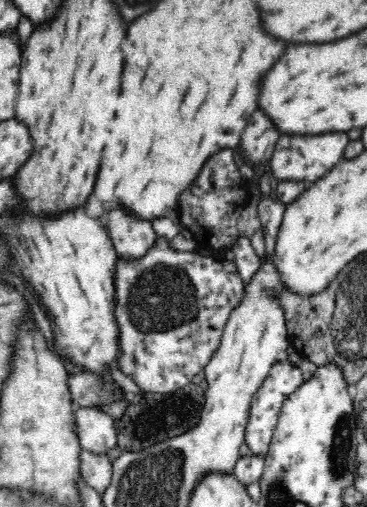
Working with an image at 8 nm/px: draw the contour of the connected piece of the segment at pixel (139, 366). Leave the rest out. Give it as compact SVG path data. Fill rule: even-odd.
M158 238L154 242L154 245L148 249L148 253L142 257L142 259L116 259L116 273L114 273L114 286L116 286L116 320L118 320L118 328L120 328L120 350L122 355L118 357L117 367L122 373L131 377L140 387L141 391L152 391L152 393L170 393L170 391L176 391L184 385L193 381L194 375L198 375L202 369L204 370L208 361L210 361L212 355L216 353L218 345L220 345L220 339L222 339L222 333L224 333L224 327L226 327L226 321L232 314L232 311L238 307L238 303L242 301L242 293L244 293L244 284L242 278L238 274L238 268L232 260L218 260L212 256L204 255L202 252L176 252L169 248L169 242L166 238Z

